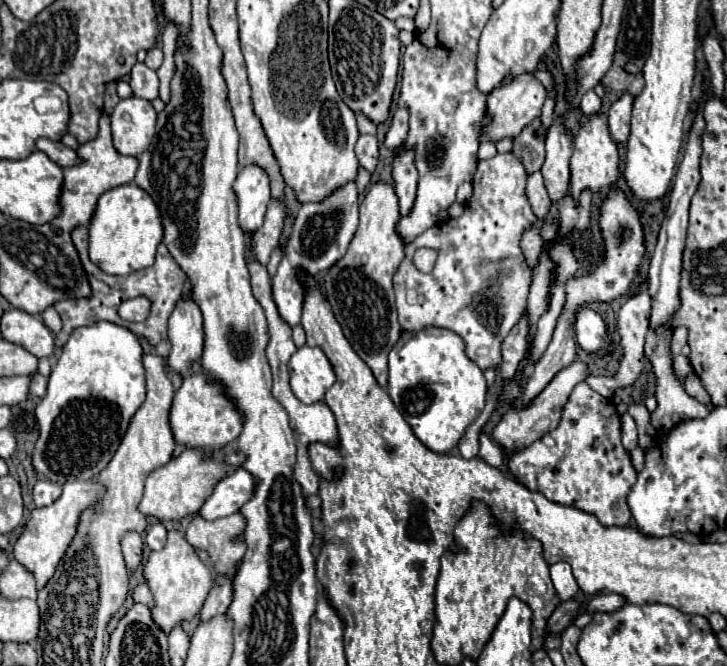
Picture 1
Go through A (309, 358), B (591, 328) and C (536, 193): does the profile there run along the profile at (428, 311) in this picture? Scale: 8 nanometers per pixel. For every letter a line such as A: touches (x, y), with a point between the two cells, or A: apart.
A: apart
B: apart
C: touches (528, 200)

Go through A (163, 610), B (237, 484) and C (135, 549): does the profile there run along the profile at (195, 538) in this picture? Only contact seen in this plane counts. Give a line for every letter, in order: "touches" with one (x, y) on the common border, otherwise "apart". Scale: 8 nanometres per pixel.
A: touches (188, 541)
B: touches (216, 518)
C: apart

